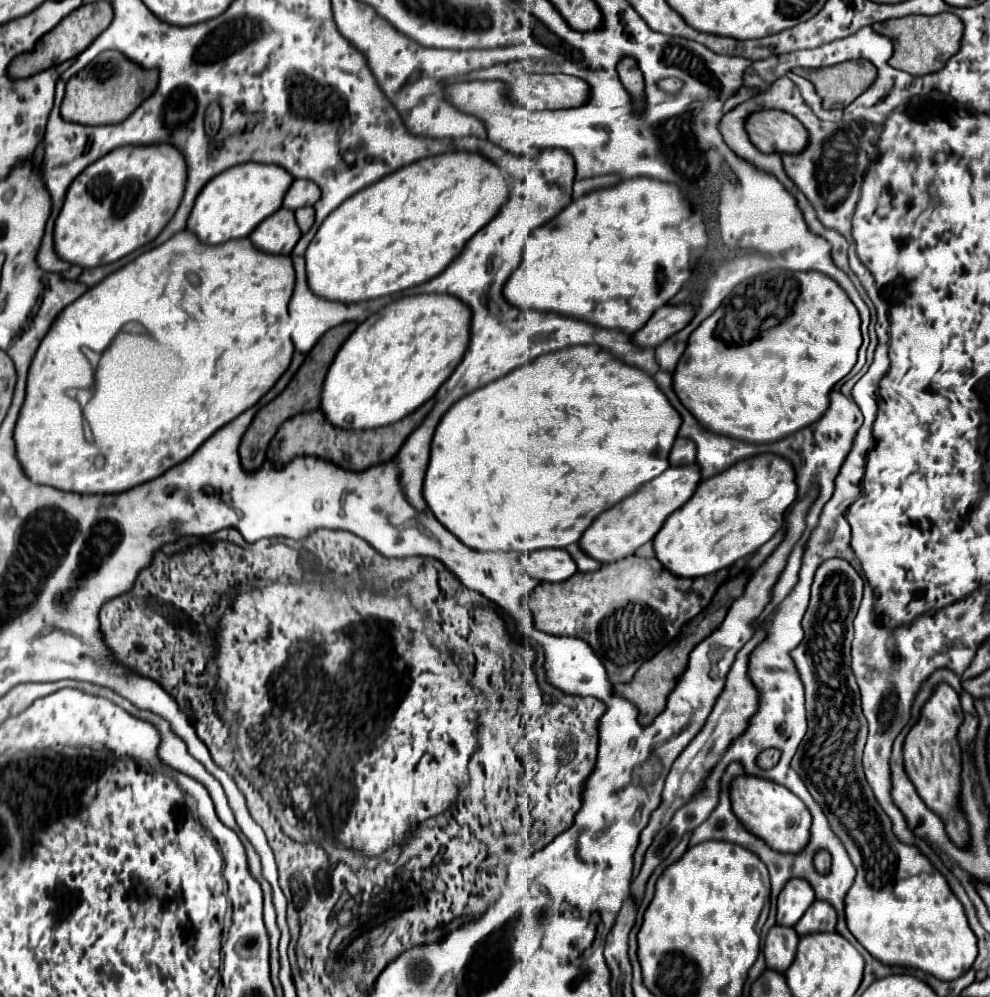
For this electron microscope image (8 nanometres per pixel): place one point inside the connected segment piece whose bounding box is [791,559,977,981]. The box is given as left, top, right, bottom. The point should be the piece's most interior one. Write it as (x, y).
(900, 909)

